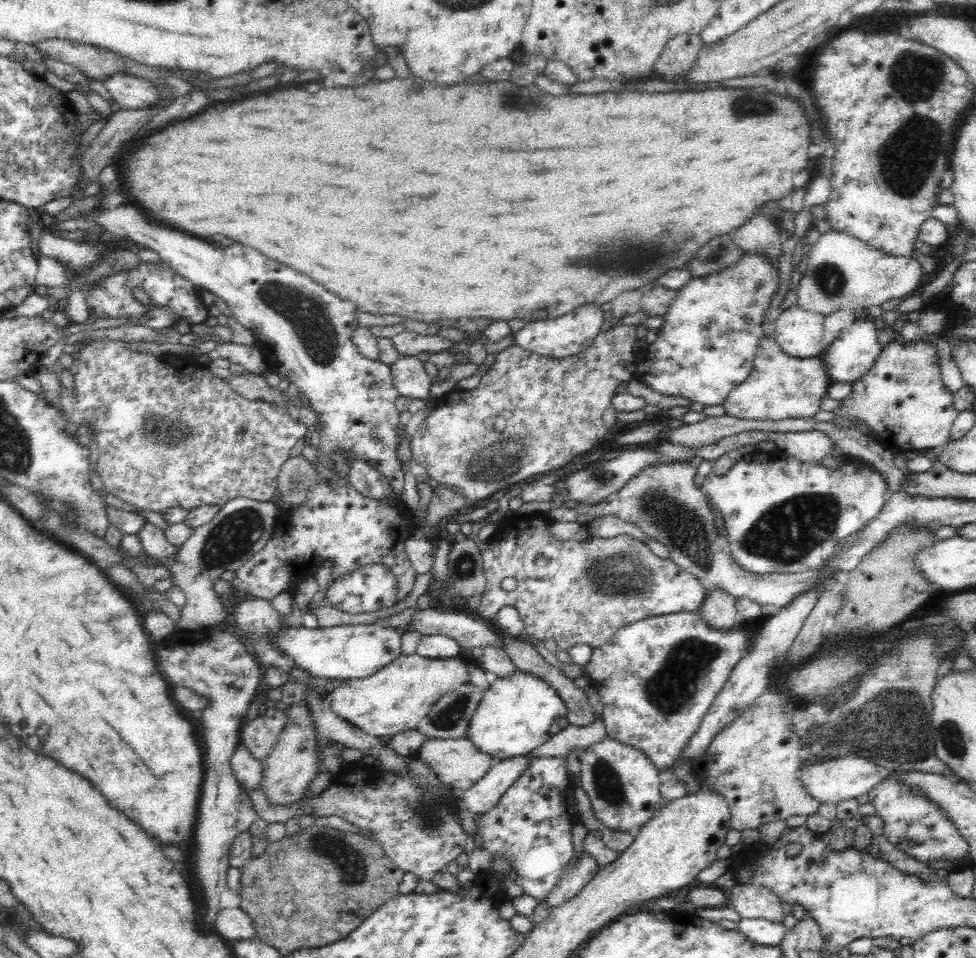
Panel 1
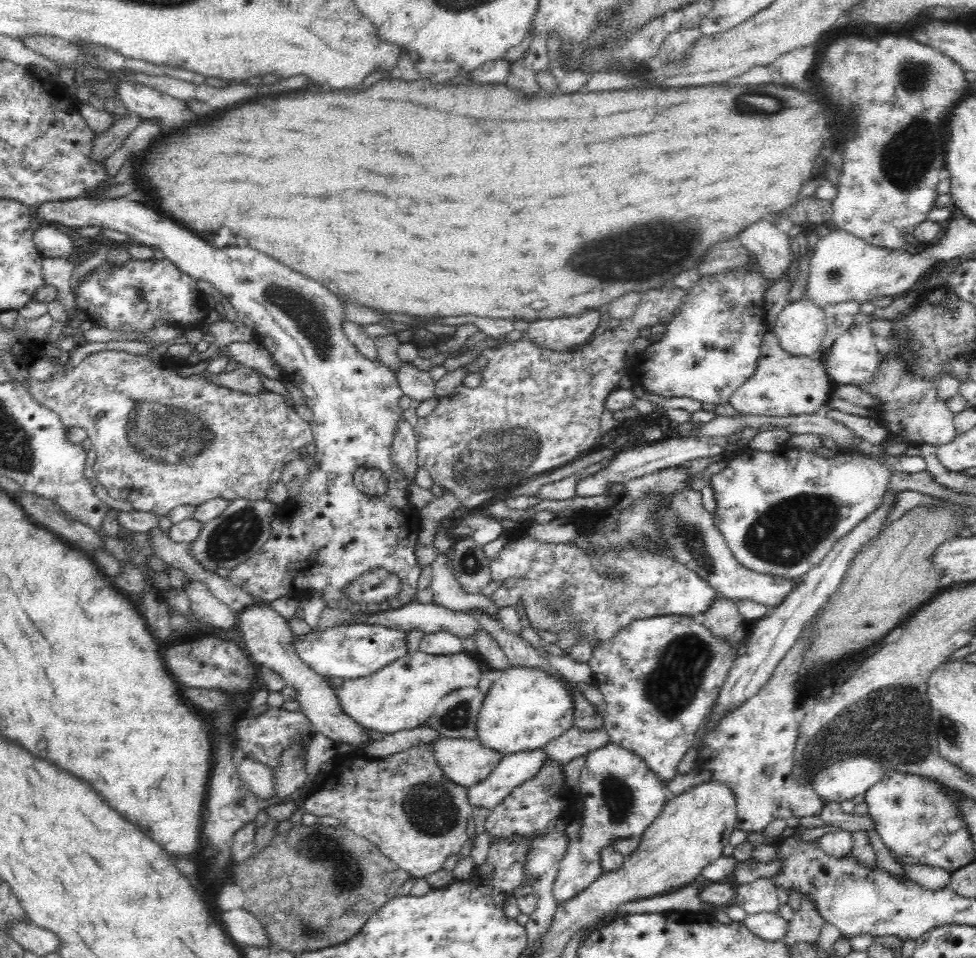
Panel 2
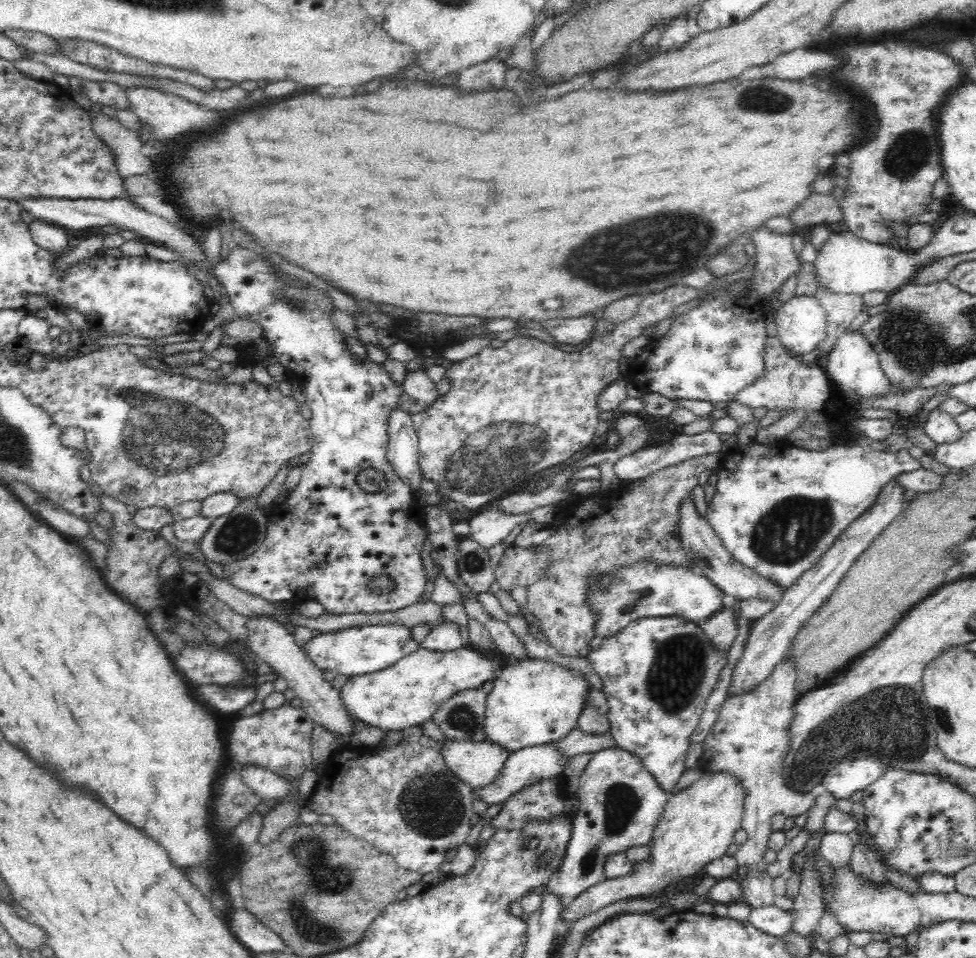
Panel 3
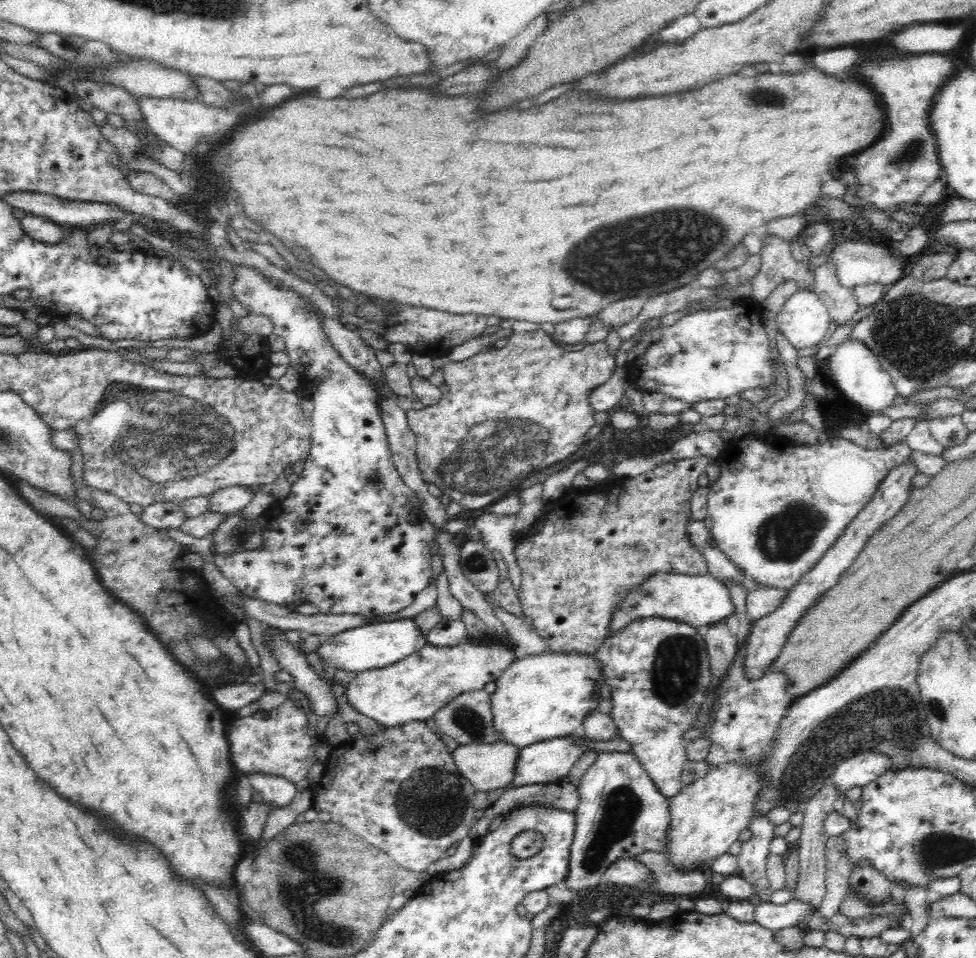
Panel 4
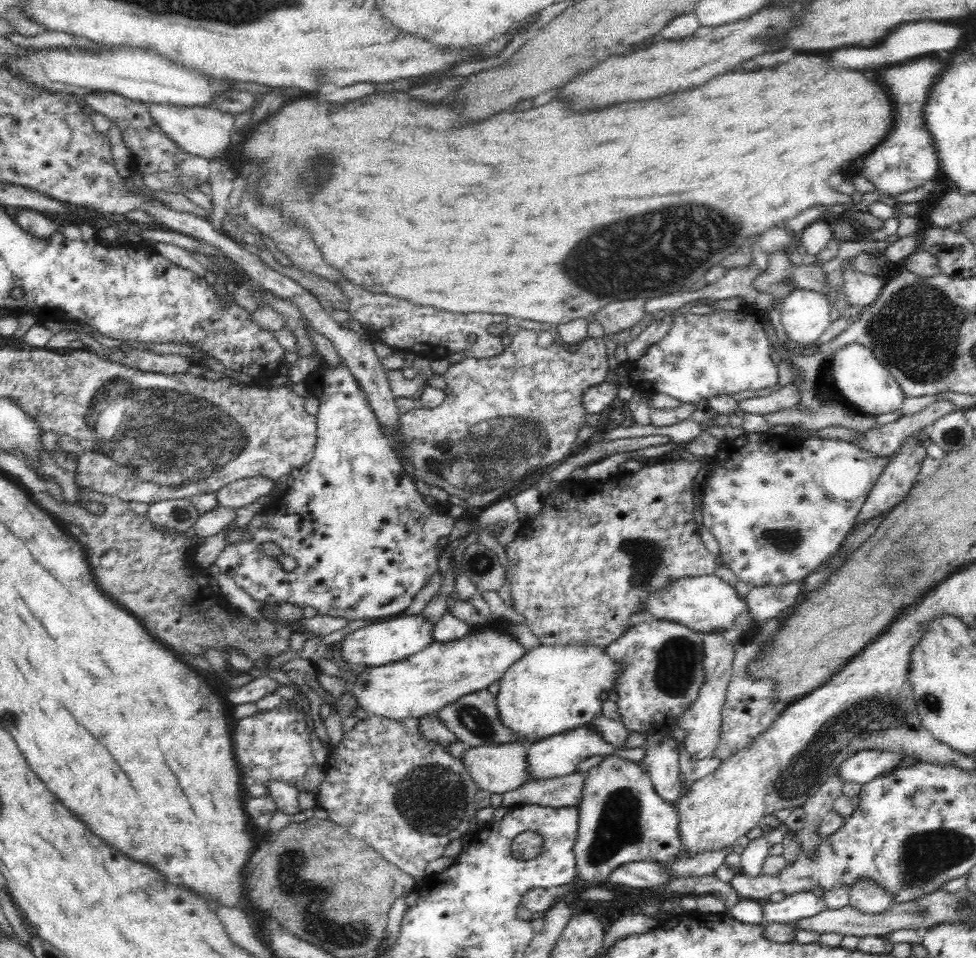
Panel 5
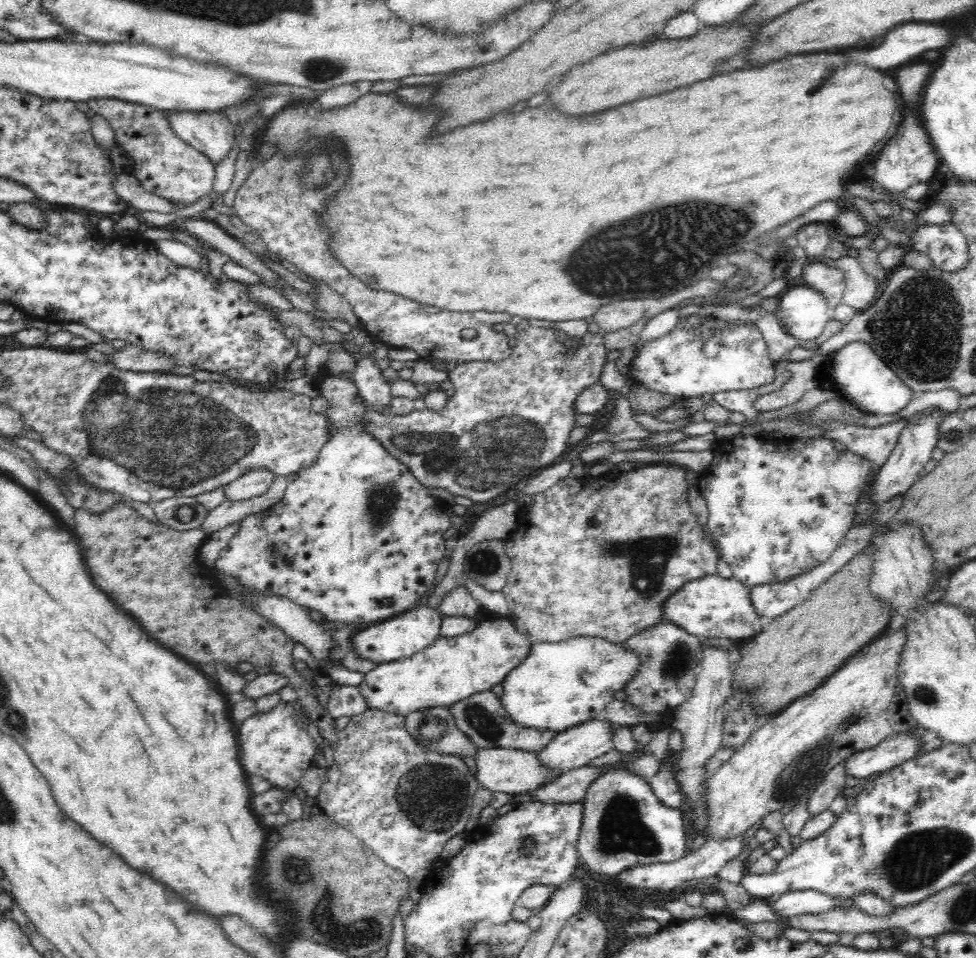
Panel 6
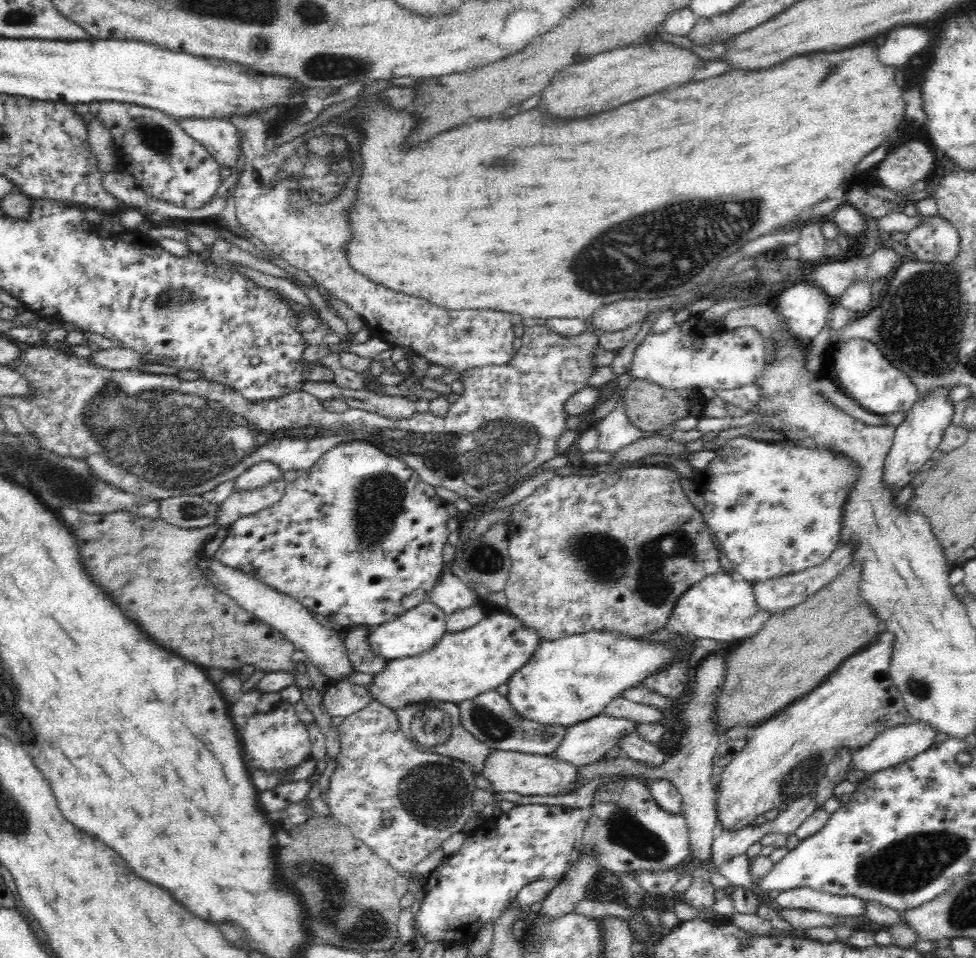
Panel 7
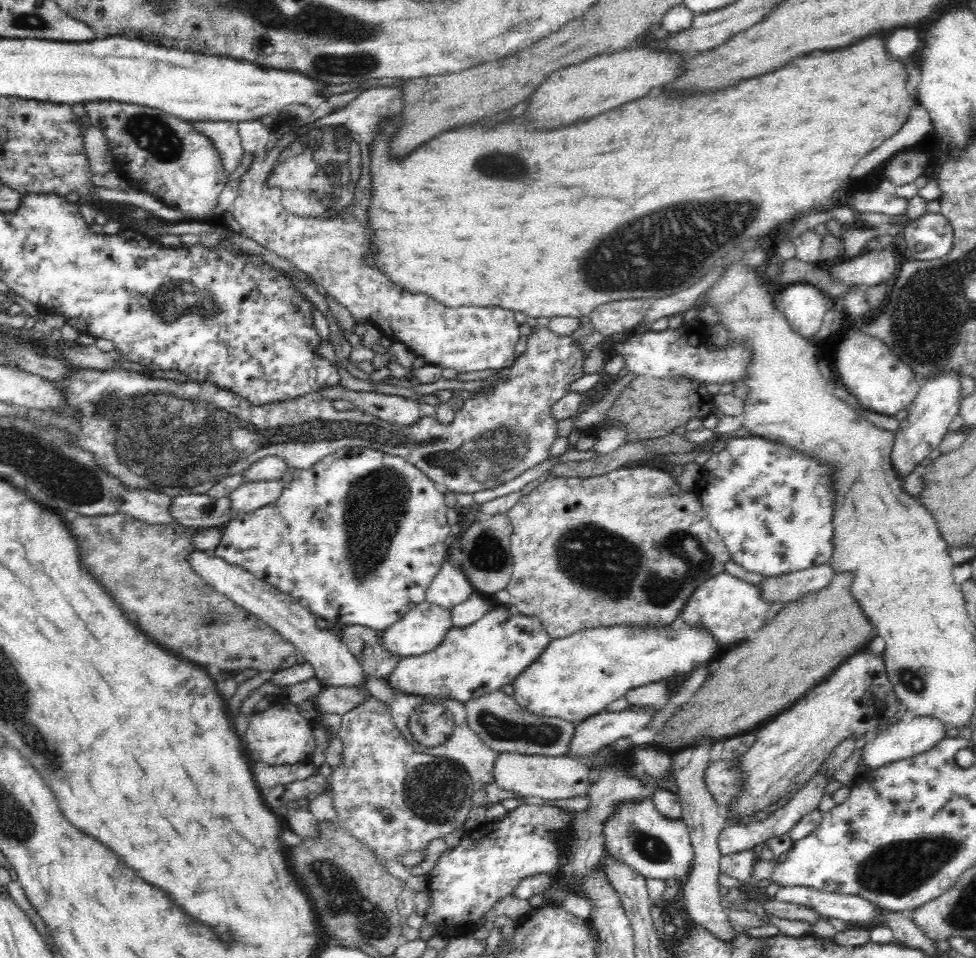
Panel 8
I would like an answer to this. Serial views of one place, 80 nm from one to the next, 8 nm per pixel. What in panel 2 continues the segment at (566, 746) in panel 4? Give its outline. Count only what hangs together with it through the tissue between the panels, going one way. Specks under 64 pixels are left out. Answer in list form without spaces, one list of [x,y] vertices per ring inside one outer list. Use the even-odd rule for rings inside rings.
[[[544,749],[503,756],[490,775],[466,790],[468,803],[472,808],[478,807],[487,811],[498,806],[504,796],[536,775],[550,759],[542,752]]]

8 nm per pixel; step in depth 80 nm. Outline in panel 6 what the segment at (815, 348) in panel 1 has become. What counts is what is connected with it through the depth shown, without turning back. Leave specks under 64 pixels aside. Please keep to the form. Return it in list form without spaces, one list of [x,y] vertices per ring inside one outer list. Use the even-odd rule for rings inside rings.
[[[809,287],[793,288],[779,299],[781,325],[786,333],[798,340],[816,340],[822,334],[826,323],[832,319],[832,310],[827,305],[827,300]]]

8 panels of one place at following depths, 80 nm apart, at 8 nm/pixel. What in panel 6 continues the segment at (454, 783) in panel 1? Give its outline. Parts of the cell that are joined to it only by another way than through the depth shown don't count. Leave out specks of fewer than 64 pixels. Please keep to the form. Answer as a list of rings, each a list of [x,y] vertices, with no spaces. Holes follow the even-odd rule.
[[[476,748],[474,752],[474,762],[476,763],[476,773],[474,777],[479,782],[479,786],[492,792],[504,792],[504,794],[522,794],[528,790],[536,790],[548,780],[554,780],[560,776],[558,770],[547,770],[539,764],[536,753],[517,748]]]

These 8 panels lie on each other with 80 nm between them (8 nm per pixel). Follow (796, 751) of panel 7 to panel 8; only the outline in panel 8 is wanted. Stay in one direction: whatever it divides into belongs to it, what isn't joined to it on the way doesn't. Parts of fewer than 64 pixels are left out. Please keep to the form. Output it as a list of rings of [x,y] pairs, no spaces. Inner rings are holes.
[[[865,649],[856,656],[852,656],[848,662],[838,666],[838,670],[832,672],[832,676],[828,680],[824,680],[809,690],[804,698],[795,702],[774,719],[752,731],[755,736],[753,744],[738,758],[740,774],[738,794],[722,810],[723,817],[739,824],[740,819],[752,818],[757,812],[778,802],[788,794],[796,794],[814,778],[814,775],[823,772],[824,762],[828,760],[828,755],[838,744],[848,737],[854,737],[854,740],[857,740],[864,736],[866,740],[872,740],[880,730],[892,724],[890,720],[902,708],[901,701],[897,697],[894,685],[890,682],[885,669],[883,650],[872,652],[872,650]]]

